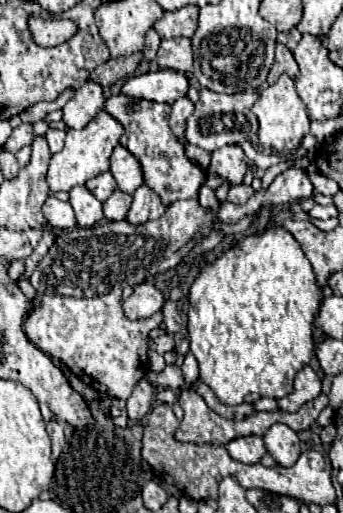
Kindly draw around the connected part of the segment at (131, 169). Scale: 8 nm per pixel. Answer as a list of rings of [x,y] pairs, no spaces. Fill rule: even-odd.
[[[115,146],[109,160],[111,160],[109,172],[113,174],[117,188],[127,194],[133,194],[143,184],[143,174],[137,158],[129,154],[129,150],[125,150],[123,146]]]

